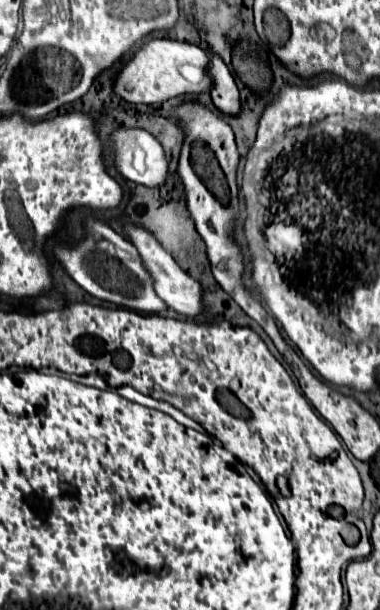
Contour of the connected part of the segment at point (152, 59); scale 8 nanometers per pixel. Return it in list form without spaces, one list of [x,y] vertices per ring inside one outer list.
[[[149,39],[145,41],[135,57],[115,75],[113,91],[127,103],[159,103],[167,101],[177,95],[185,93],[201,93],[209,89],[209,75],[207,75],[207,55],[201,47],[177,41],[177,39]]]

